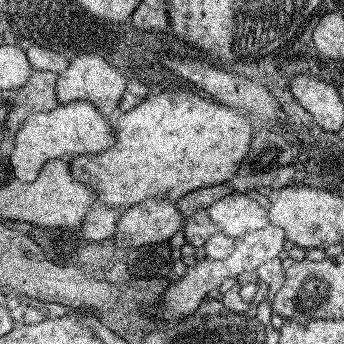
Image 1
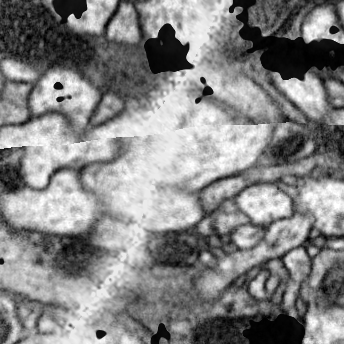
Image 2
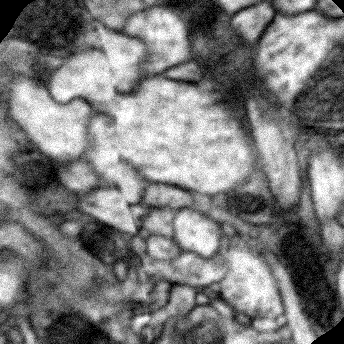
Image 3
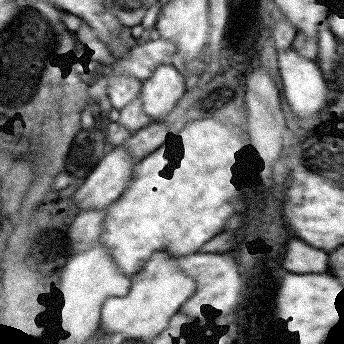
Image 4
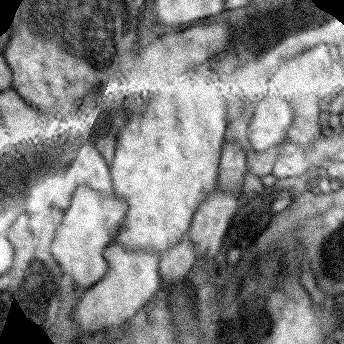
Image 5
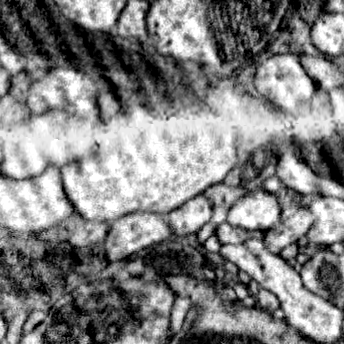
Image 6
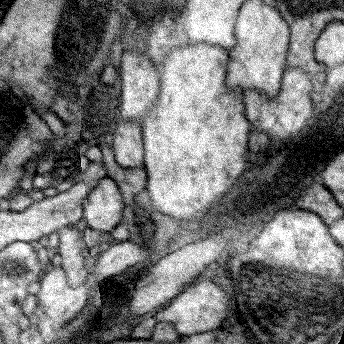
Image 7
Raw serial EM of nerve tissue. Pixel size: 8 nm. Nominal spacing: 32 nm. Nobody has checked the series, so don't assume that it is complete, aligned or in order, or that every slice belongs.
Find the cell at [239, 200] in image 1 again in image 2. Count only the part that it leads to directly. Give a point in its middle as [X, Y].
[265, 203]

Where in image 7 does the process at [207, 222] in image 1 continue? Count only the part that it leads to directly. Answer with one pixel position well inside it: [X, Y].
[93, 173]

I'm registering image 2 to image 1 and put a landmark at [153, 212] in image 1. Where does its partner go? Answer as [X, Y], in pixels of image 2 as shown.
[176, 200]

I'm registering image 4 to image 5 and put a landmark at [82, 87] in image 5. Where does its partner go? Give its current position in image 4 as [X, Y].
[295, 188]

